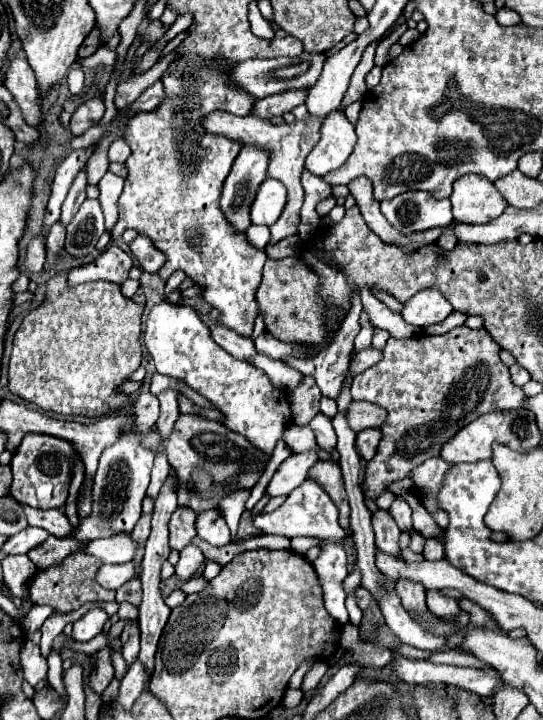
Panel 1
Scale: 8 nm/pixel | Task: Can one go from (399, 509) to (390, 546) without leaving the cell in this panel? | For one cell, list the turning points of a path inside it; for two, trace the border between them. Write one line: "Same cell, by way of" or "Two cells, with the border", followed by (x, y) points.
Two cells, with the border (388, 510), (389, 514), (393, 517), (394, 523), (397, 523), (397, 526), (402, 531)

